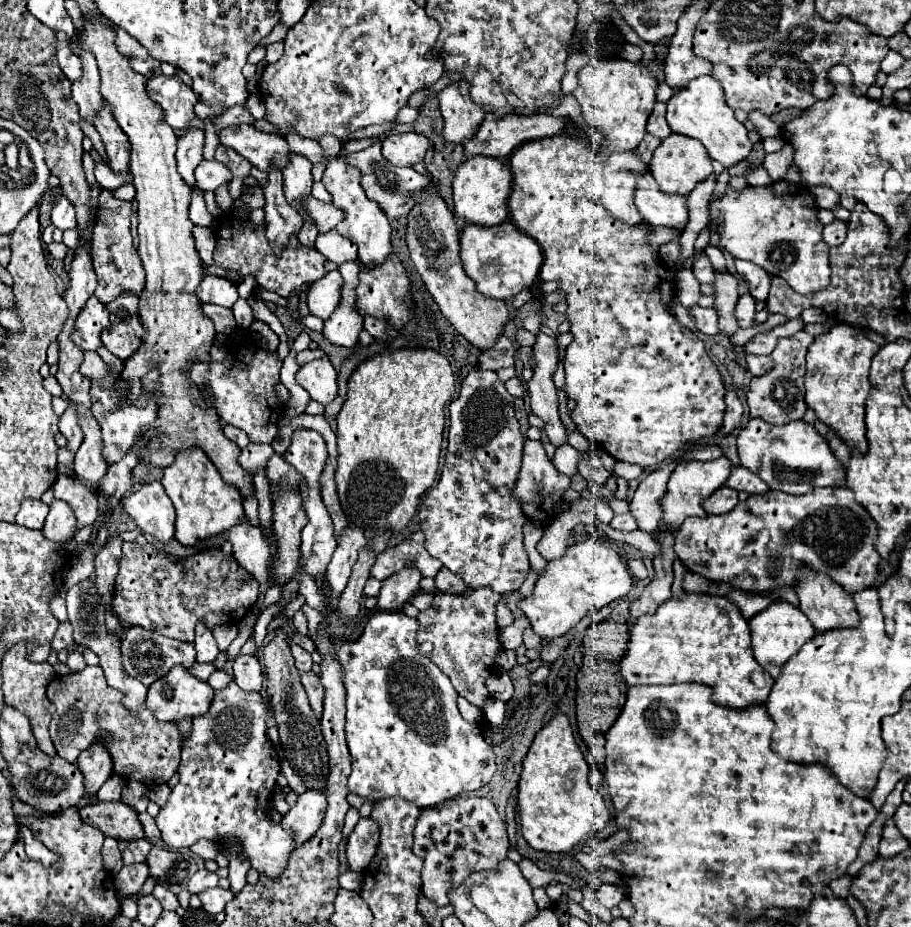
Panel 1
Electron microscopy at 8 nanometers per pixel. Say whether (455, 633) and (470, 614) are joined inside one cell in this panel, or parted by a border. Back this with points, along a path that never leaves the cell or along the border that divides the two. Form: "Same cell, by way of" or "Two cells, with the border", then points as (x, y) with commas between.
Same cell, by way of (463, 624)

